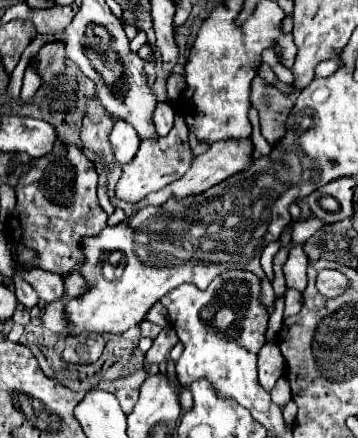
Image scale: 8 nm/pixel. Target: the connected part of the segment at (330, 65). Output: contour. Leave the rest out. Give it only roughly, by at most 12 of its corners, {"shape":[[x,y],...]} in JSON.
{"shape":[[341,59],[319,63],[315,75],[329,77],[341,67]]}

